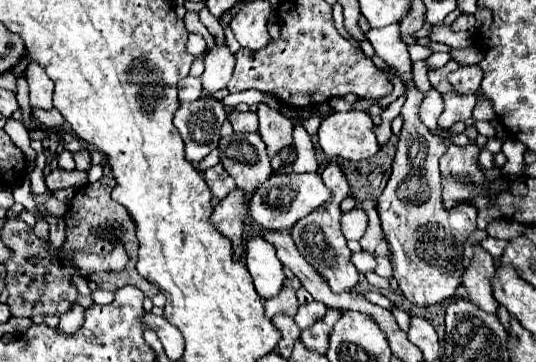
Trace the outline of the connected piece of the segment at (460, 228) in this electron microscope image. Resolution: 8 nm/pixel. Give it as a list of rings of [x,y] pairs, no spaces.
[[[395,23],[383,29],[371,29],[369,41],[375,53],[391,67],[399,71],[399,77],[407,85],[407,101],[401,109],[403,129],[399,133],[397,153],[393,159],[393,173],[387,187],[377,199],[377,213],[381,229],[389,243],[393,277],[399,283],[401,293],[419,307],[437,305],[455,297],[455,289],[461,285],[463,267],[463,243],[477,227],[477,209],[473,205],[459,205],[453,209],[441,207],[441,173],[439,157],[445,153],[449,139],[441,139],[429,133],[429,129],[417,119],[423,93],[413,83],[411,59],[407,45],[401,41],[400,25]]]

